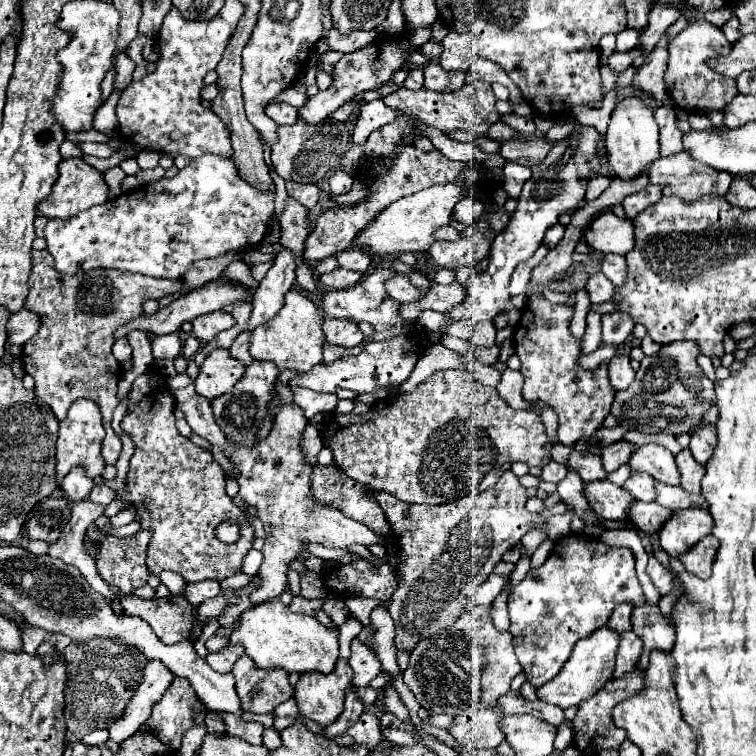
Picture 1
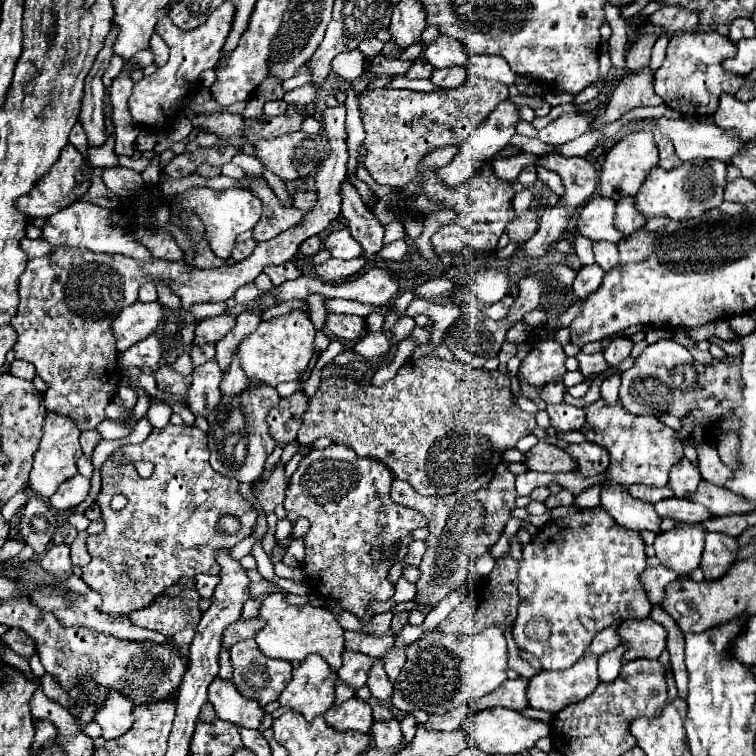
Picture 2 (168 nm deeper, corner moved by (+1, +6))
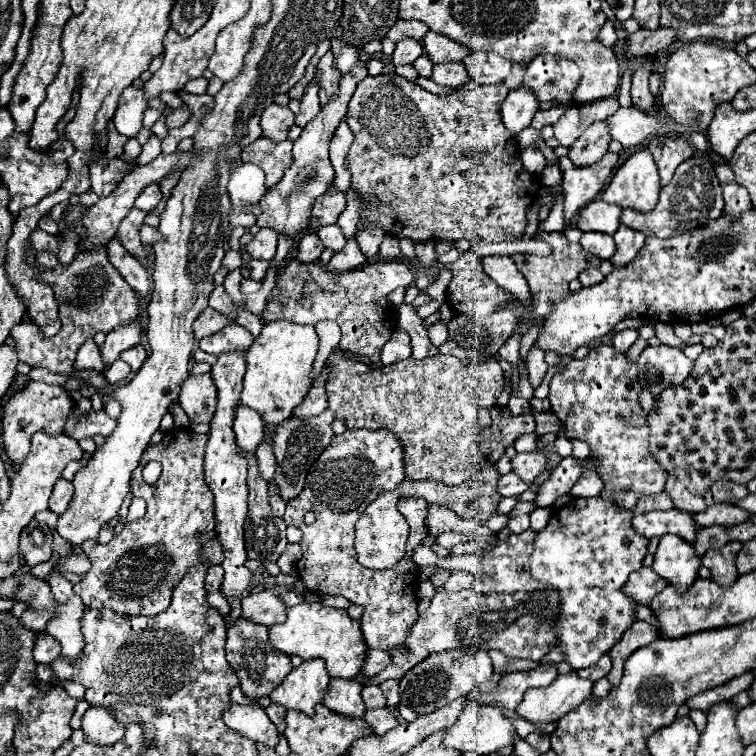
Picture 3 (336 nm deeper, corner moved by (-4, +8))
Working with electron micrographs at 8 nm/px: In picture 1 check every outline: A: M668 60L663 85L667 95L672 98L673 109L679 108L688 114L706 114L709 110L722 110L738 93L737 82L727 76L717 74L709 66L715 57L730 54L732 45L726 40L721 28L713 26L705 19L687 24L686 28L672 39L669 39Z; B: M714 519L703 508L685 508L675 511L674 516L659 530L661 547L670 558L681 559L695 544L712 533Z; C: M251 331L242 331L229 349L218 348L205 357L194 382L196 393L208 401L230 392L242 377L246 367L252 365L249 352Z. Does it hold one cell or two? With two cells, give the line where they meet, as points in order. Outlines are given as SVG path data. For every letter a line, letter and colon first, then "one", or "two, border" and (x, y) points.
A: one
B: one
C: two, border (228, 349), (229, 355), (245, 367)

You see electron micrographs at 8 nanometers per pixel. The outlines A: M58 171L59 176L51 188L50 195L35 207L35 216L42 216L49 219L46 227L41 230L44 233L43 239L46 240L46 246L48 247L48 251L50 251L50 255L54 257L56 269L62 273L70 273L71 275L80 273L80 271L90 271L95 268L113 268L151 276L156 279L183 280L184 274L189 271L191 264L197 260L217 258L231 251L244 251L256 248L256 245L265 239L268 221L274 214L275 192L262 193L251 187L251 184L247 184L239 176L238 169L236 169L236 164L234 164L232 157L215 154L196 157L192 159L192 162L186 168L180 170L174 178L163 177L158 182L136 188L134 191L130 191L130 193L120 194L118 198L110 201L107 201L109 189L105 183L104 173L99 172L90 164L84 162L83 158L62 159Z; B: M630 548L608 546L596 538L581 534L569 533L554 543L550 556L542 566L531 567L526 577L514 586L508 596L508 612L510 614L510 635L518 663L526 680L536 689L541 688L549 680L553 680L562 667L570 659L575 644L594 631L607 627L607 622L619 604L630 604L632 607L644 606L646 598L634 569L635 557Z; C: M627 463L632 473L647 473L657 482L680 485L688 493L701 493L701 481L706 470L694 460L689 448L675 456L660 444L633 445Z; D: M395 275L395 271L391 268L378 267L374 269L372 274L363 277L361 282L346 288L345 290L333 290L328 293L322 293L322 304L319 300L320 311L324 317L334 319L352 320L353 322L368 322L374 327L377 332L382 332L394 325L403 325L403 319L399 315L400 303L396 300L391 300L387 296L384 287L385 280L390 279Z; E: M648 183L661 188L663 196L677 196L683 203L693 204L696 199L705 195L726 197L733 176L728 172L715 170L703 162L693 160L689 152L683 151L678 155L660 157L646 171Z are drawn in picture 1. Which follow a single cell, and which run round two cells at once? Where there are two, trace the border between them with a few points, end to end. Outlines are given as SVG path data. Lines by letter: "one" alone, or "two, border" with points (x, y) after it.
A: two, border (107, 201), (78, 211), (65, 219), (49, 219)
B: one
C: two, border (675, 456), (675, 464), (680, 475), (680, 484)
D: one
E: one

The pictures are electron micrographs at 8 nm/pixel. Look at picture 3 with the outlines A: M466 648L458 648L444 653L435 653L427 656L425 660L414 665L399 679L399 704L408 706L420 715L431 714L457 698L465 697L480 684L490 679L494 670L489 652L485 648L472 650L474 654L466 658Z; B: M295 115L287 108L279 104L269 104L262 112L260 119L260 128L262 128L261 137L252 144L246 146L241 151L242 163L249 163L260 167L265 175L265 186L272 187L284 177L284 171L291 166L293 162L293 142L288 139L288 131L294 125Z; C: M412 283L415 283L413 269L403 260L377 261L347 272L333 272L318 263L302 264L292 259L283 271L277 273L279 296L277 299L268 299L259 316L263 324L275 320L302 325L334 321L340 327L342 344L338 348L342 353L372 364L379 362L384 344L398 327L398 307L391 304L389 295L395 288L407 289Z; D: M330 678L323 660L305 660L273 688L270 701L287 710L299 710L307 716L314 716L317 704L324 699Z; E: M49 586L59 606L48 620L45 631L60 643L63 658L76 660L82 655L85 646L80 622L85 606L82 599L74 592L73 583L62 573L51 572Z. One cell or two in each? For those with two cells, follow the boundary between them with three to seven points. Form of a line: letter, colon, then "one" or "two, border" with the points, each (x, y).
A: one
B: two, border (261, 137), (267, 137), (274, 141), (287, 139)
C: one
D: one
E: one

